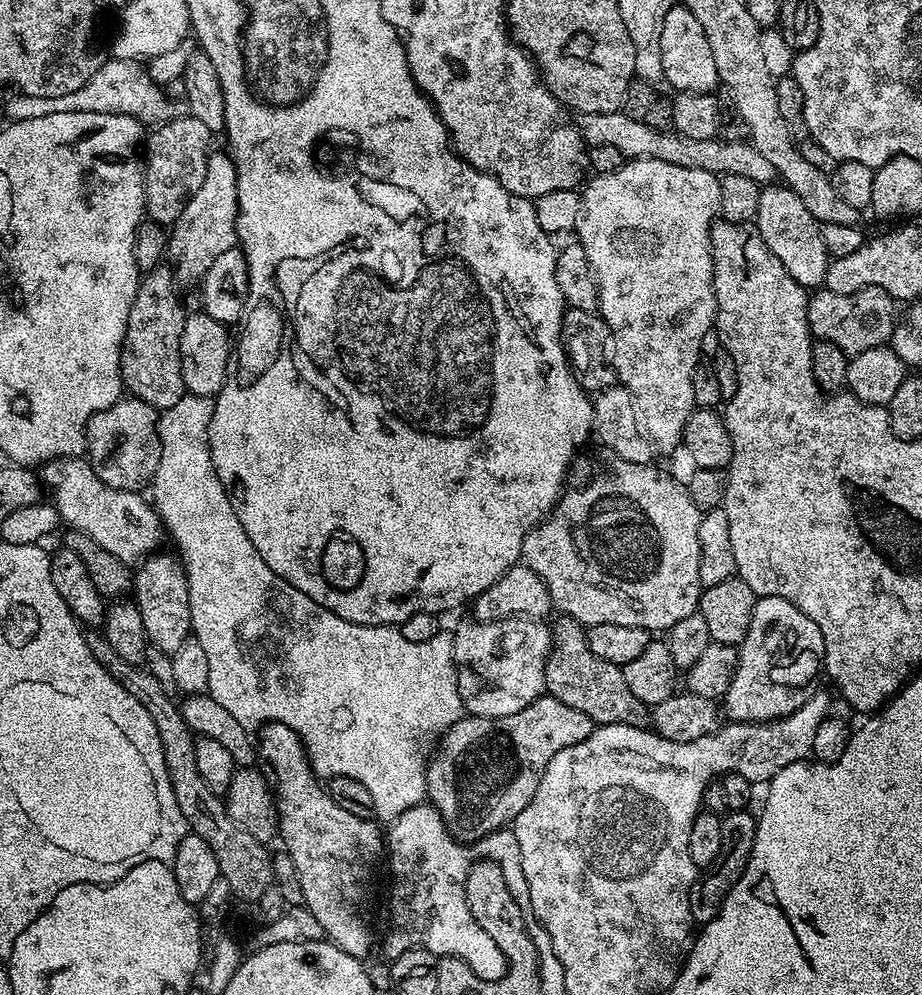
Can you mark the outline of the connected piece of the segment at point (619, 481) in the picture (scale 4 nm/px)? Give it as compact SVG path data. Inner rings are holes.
M577 455L571 468L568 469L564 491L560 494L560 503L552 510L552 515L541 520L536 527L531 528L524 539L522 549L523 563L534 570L550 590L553 609L557 613L569 616L571 620L577 620L585 626L598 622L614 622L616 626L638 626L653 634L667 633L674 622L682 622L682 618L690 618L700 607L700 543L698 542L698 528L702 509L694 506L687 487L676 480L671 480L664 472L659 472L652 464L639 464L638 462L626 462L626 458L618 458L609 455L608 468L600 460L592 456Z

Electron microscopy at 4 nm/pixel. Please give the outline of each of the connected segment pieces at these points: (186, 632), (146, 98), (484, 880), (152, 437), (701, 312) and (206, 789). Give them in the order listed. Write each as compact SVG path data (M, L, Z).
M160 555L147 557L135 569L134 602L140 607L149 645L171 654L182 650L184 643L193 635L194 614L190 610L190 590L183 563L175 555Z
M108 58L97 67L84 87L71 94L59 95L58 98L39 98L24 93L14 94L6 104L7 119L10 122L44 118L46 114L60 113L118 113L133 116L142 124L154 122L161 124L177 116L187 115L187 105L168 96L167 91L149 78L145 67L137 61Z
M480 860L473 864L468 875L468 885L464 887L468 895L468 905L482 930L494 938L498 950L502 950L504 962L509 973L515 973L523 960L532 960L532 976L540 976L540 959L538 950L534 948L534 938L526 926L524 908L514 902L514 894L506 884L506 874L502 874L502 866L492 860Z
M128 394L109 408L94 414L86 433L86 456L94 474L118 490L134 492L155 477L160 461L160 421L158 410L137 396Z
M628 160L621 168L614 170L614 174L596 174L591 178L593 180L589 179L582 188L578 243L586 250L586 258L592 267L592 275L596 278L598 314L606 322L610 333L610 364L616 370L617 381L627 388L632 399L636 401L636 407L642 417L642 428L648 439L659 451L661 448L664 452L672 452L675 448L681 447L684 427L690 414L696 408L692 375L696 365L702 360L700 343L703 342L707 332L713 331L716 323L716 295L714 294L710 229L714 223L714 217L720 210L720 176L706 170L696 170L690 166L674 166L670 162L661 160Z
M89 631L87 637L94 658L98 658L98 662L104 664L105 670L126 691L134 694L138 702L146 706L150 718L154 719L158 736L162 741L163 757L166 759L171 788L174 790L179 809L186 818L191 833L206 839L207 845L219 862L221 877L229 883L235 899L246 902L258 901L274 884L271 851L265 841L255 838L254 834L247 833L230 818L223 797L202 781L202 774L198 771L197 758L194 755L196 736L185 722L177 701L174 702L171 693L162 689L158 678L150 674L147 667L126 662L126 658L122 658L118 650L99 631Z

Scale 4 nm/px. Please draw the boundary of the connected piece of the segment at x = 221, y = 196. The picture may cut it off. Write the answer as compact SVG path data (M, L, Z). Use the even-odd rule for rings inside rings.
M213 153L206 162L206 178L202 186L186 202L186 210L170 226L168 247L170 256L176 259L174 272L181 281L203 281L210 266L226 250L237 247L236 219L238 218L238 174L227 153Z

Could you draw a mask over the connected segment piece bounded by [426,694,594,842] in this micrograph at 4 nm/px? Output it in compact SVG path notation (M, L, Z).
M547 694L540 696L526 710L518 710L518 714L510 714L506 718L486 718L465 714L454 726L443 733L440 750L436 757L427 763L428 795L427 803L437 808L448 821L453 836L461 842L478 842L500 828L507 828L530 806L530 798L538 790L540 776L550 766L550 758L558 754L558 750L566 750L566 746L574 746L586 738L590 738L594 725L592 719L582 710L574 710L574 706L566 706L566 702L558 702L558 698Z

